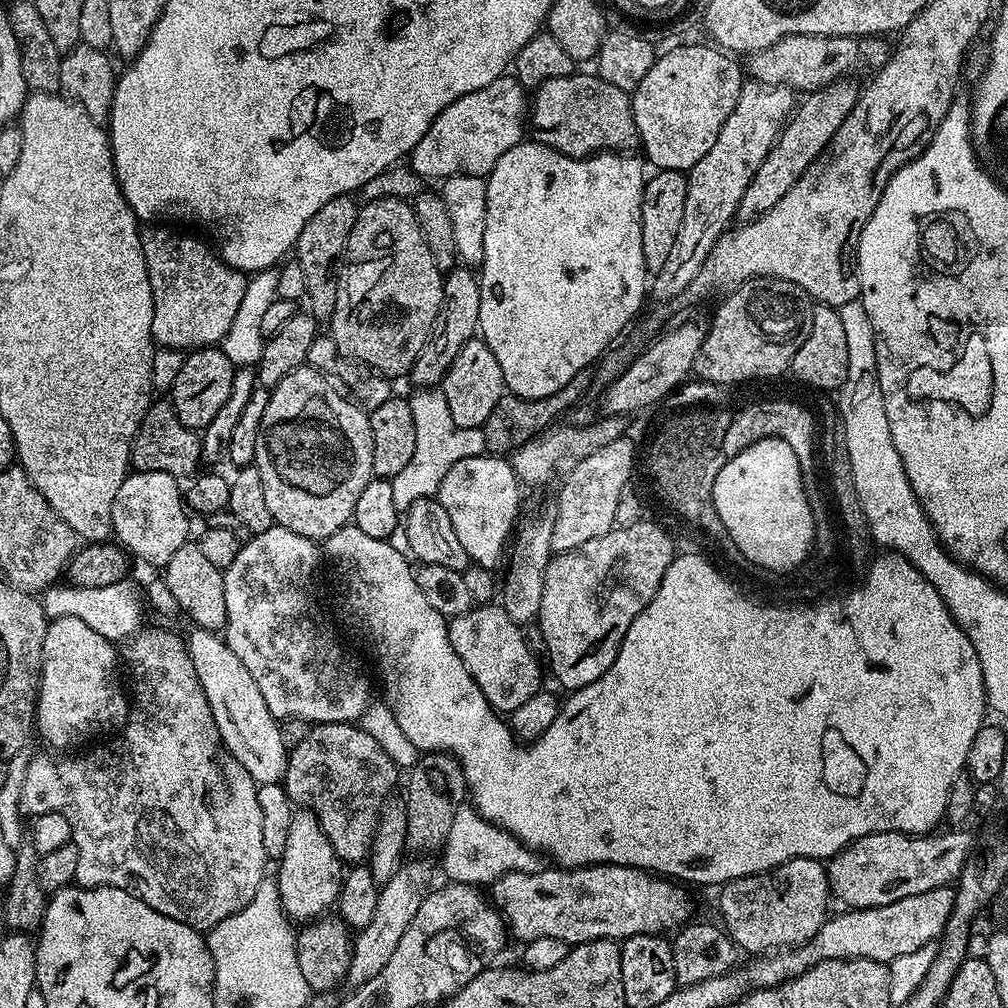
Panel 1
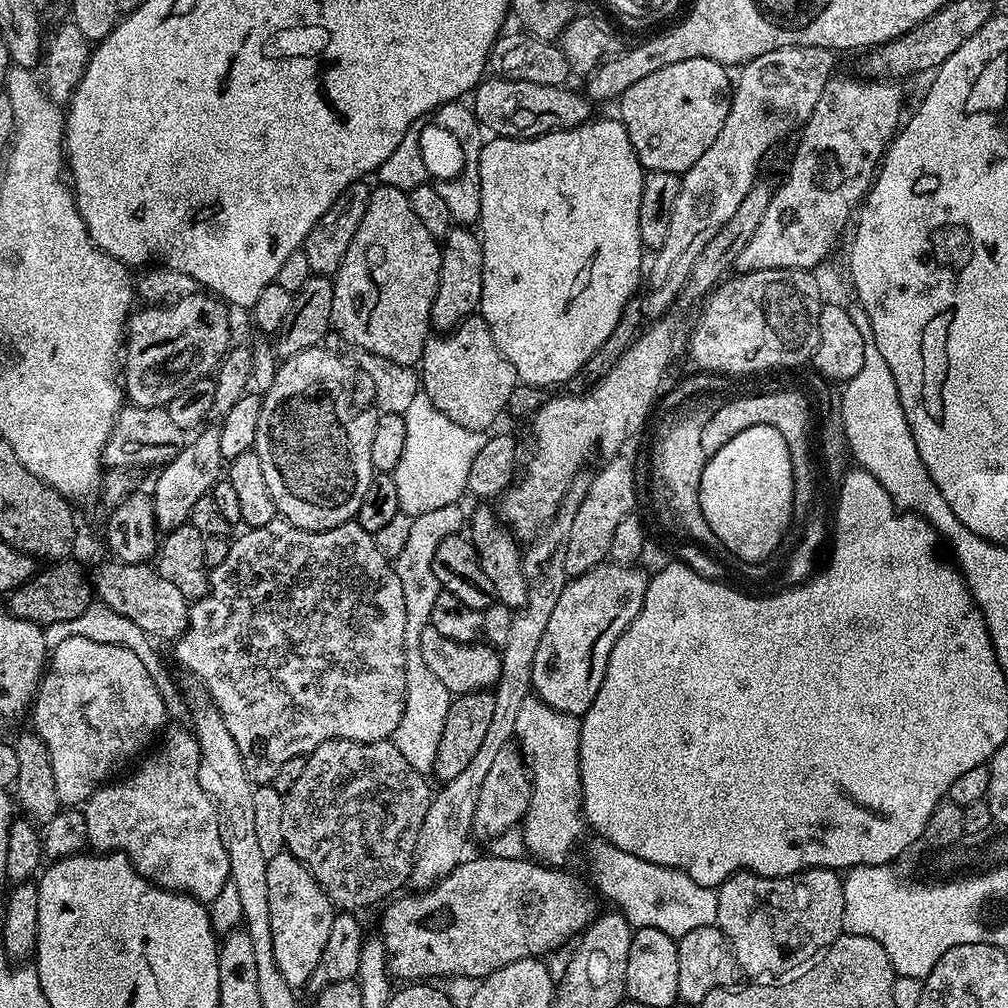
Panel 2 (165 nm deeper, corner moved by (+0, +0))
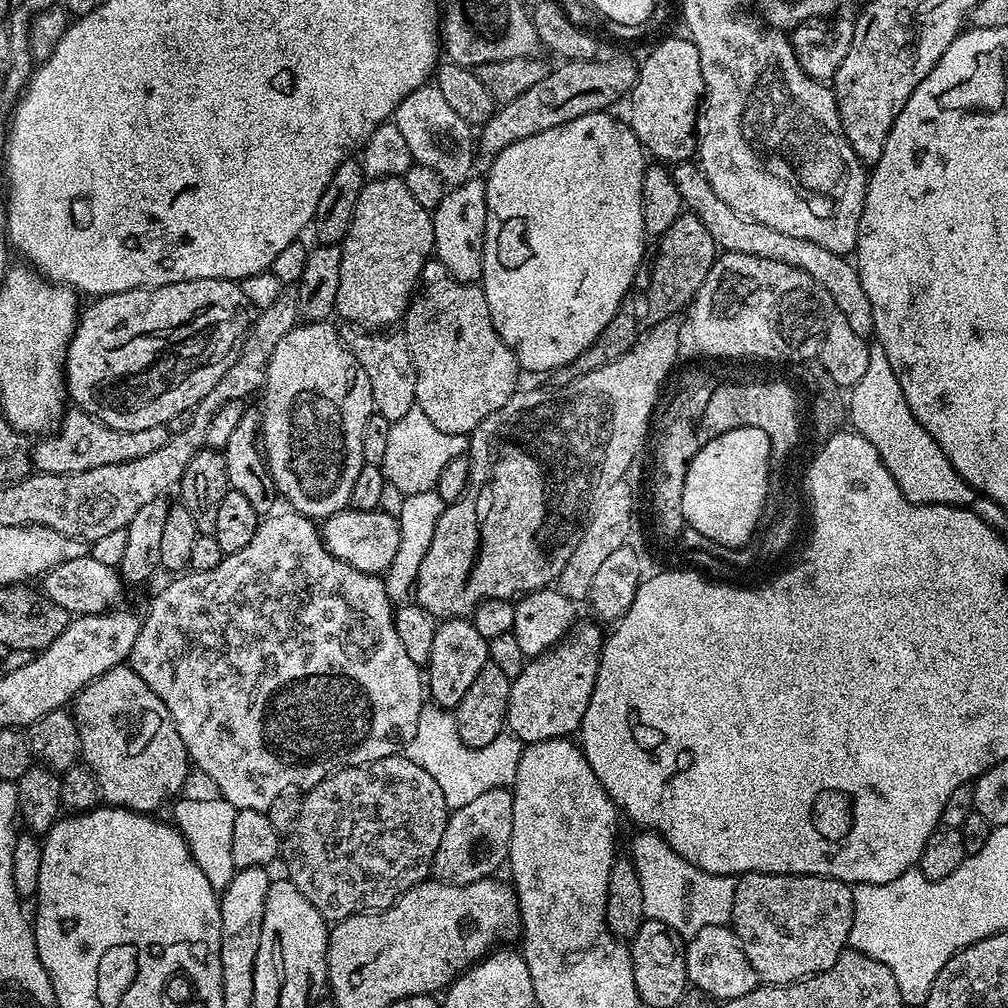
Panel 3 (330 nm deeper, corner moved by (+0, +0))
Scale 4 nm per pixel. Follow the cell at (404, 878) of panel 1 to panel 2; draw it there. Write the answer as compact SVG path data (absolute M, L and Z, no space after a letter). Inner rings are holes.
M581 474L574 478L568 493L560 503L556 515L536 533L534 539L523 549L522 563L526 578L526 602L524 607L513 611L510 622L510 635L500 653L500 676L494 685L494 714L490 726L486 730L486 739L474 753L474 759L466 765L466 770L458 774L458 778L447 781L441 792L437 791L430 802L430 810L426 818L422 818L422 830L418 834L416 855L412 858L412 874L410 884L413 889L427 890L436 887L441 880L451 874L465 859L464 851L468 848L468 840L473 839L472 823L474 810L478 810L478 794L482 794L482 781L486 778L494 758L503 748L513 743L518 722L518 709L527 696L533 695L532 675L534 674L534 654L538 654L538 642L542 642L542 634L546 634L546 626L550 623L550 613L558 603L558 597L567 586L569 577L566 574L566 538L570 538L570 526L574 526L574 514L577 506L588 489L589 477Z

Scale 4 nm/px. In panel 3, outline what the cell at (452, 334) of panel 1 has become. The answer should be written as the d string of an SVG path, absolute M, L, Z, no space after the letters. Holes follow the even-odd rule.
M469 178L463 184L449 187L444 193L442 202L431 209L432 225L434 226L434 256L441 260L450 270L450 274L463 284L477 283L484 275L484 235L486 234L486 190L484 180Z

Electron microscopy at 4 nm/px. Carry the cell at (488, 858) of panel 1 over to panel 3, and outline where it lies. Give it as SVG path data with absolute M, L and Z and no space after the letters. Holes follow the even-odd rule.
M637 831L632 840L630 859L636 867L638 882L642 882L642 906L647 919L666 922L670 930L691 938L706 926L727 925L734 910L734 890L737 877L704 872L682 858L657 832Z

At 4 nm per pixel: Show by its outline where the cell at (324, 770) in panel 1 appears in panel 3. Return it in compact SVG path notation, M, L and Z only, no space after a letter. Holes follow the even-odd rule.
M397 754L394 756L387 756L386 758L378 758L369 764L359 764L356 768L339 768L333 776L326 777L322 782L318 782L318 786L307 789L303 793L303 800L301 802L301 813L298 814L297 821L294 822L292 829L287 833L286 839L282 844L282 860L288 863L288 872L286 872L287 879L294 882L294 886L298 886L298 890L302 890L302 894L306 894L306 898L318 910L318 914L322 914L324 919L329 922L339 922L345 920L348 916L357 916L360 912L374 912L382 908L389 908L403 892L409 892L415 884L422 884L429 879L432 863L434 862L434 854L438 850L438 842L442 842L442 834L446 830L446 822L450 815L450 810L446 806L446 798L442 794L442 786L438 786L438 782L434 782L434 778L430 778L430 774L426 774L426 770L422 770L422 766L414 766L414 762L410 762L410 758L406 754Z

